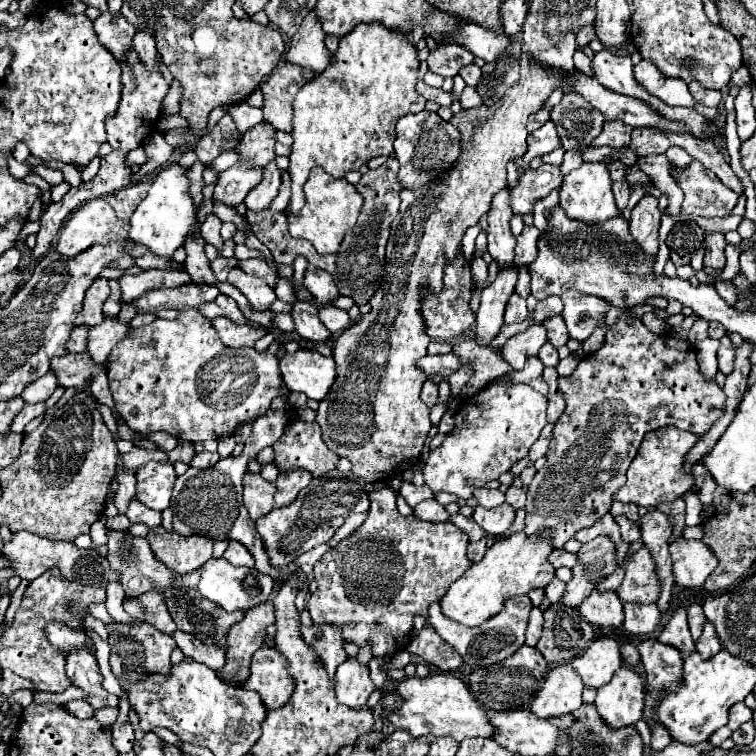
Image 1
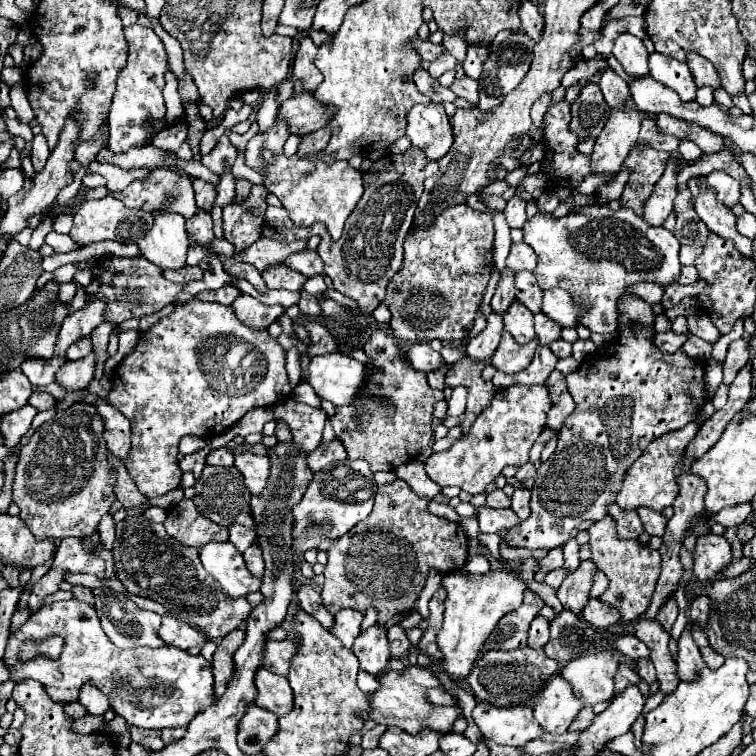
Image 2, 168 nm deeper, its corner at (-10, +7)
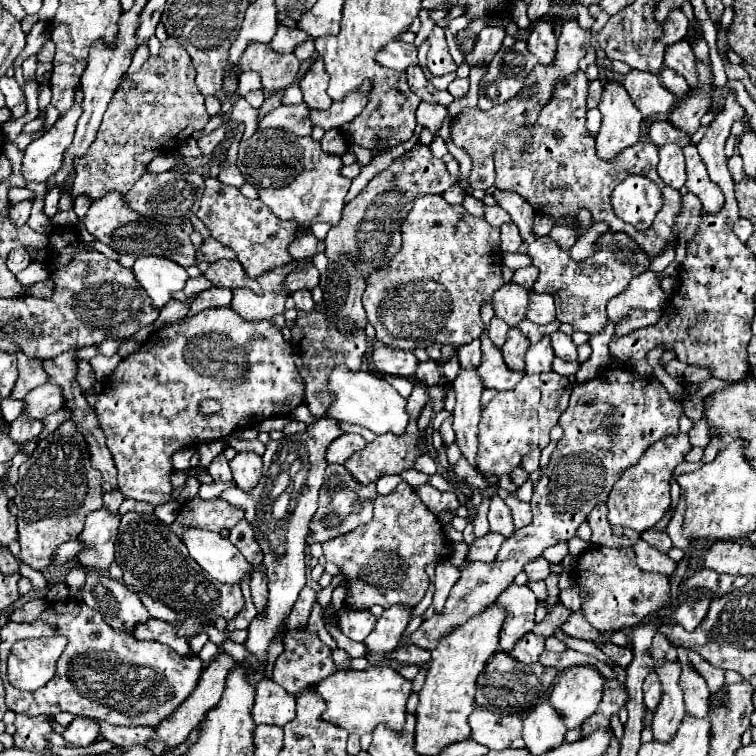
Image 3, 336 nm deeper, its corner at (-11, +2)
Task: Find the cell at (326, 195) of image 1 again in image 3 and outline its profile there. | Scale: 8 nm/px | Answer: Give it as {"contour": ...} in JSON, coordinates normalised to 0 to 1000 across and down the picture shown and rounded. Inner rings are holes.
{"contour":[[[339,172],[333,183],[320,185],[312,220],[323,238],[333,243],[341,262],[373,291],[392,291],[394,296],[413,299],[415,294],[434,294],[444,299],[452,286],[455,259],[466,243],[463,235],[450,230],[452,212],[423,198],[423,188],[410,180],[392,183],[378,172]]]}

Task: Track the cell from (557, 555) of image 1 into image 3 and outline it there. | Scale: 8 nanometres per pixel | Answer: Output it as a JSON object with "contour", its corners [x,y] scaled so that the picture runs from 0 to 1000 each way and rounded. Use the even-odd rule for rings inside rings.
{"contour":[[[712,735],[709,741],[698,743],[693,749],[693,757],[701,767],[722,767],[722,762],[728,759],[728,751],[725,751],[725,741],[720,735]]]}

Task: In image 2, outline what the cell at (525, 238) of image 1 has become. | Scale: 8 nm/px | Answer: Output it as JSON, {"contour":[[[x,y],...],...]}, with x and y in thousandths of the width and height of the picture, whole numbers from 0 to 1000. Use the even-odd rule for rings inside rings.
{"contour":[[[694,319],[679,321],[676,324],[676,335],[671,340],[671,353],[676,358],[705,358],[710,351],[710,340],[708,332],[702,329],[702,324],[697,324]]]}

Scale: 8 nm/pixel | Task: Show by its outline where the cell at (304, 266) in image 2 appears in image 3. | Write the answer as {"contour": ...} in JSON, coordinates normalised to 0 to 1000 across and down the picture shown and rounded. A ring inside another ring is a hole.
{"contour":[[[272,235],[267,270],[259,286],[278,304],[280,315],[312,333],[312,344],[323,352],[328,368],[341,368],[347,360],[376,352],[386,344],[381,336],[381,324],[389,317],[396,298],[365,288],[354,278],[354,272],[349,272],[344,265],[331,265],[320,259],[317,251],[310,246],[299,246],[286,235]]]}

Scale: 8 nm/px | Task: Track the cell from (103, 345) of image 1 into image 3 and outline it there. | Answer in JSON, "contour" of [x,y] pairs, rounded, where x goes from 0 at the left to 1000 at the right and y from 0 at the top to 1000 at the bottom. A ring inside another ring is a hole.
{"contour":[[[56,508],[48,516],[42,516],[37,526],[32,526],[29,548],[34,548],[42,556],[56,556],[63,548],[79,542],[82,534],[85,534],[85,526],[82,526],[79,513],[69,508]]]}

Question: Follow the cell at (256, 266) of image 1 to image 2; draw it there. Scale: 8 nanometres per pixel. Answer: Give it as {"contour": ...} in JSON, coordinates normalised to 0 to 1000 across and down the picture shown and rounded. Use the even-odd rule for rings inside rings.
{"contour":[[[361,351],[348,358],[348,369],[353,374],[353,382],[382,382],[382,385],[398,385],[406,366],[398,361],[390,361],[388,356],[380,356],[380,351]]]}

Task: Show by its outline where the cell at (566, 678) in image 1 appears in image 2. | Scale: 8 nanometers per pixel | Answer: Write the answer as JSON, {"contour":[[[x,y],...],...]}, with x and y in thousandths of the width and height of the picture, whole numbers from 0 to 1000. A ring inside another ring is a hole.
{"contour":[[[734,890],[729,896],[721,914],[710,922],[705,940],[713,959],[726,970],[745,970],[755,959],[755,954],[763,948],[763,943],[771,938],[771,927],[761,922],[755,906]]]}

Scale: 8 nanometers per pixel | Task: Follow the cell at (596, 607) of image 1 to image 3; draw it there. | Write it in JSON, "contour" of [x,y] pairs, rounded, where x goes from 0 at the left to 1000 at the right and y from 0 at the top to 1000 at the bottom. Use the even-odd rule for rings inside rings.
{"contour":[[[759,810],[746,825],[743,825],[743,836],[754,844],[767,844],[767,847],[780,847],[780,849],[788,849],[788,844],[794,841],[794,836],[788,831],[783,831],[770,810]]]}

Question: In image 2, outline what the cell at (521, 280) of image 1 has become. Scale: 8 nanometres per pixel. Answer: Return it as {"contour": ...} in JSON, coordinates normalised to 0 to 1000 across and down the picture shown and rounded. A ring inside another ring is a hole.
{"contour":[[[684,361],[681,364],[681,380],[684,380],[684,396],[700,406],[705,414],[716,411],[716,382],[708,372],[705,361]]]}

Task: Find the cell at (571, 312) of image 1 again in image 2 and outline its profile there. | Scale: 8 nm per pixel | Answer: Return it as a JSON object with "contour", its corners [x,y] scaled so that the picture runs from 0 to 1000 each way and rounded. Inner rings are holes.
{"contour":[[[726,382],[718,385],[716,411],[745,433],[766,433],[766,414],[771,414],[771,403],[755,401],[755,390],[747,382]]]}

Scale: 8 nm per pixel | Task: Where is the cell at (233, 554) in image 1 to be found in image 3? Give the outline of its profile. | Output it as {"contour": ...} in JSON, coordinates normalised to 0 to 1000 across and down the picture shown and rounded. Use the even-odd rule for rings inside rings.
{"contour":[[[336,754],[333,767],[331,767],[331,780],[333,780],[333,796],[341,807],[341,812],[347,812],[349,799],[354,796],[354,765],[352,765],[352,759],[344,759]]]}

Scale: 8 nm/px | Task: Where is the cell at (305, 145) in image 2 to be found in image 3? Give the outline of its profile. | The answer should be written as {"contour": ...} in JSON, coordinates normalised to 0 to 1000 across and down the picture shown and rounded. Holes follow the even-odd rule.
{"contour":[[[434,172],[429,177],[429,183],[423,185],[423,190],[426,190],[429,201],[444,204],[444,206],[452,206],[460,198],[460,190],[458,190],[458,185],[452,183],[452,177],[447,172]]]}

